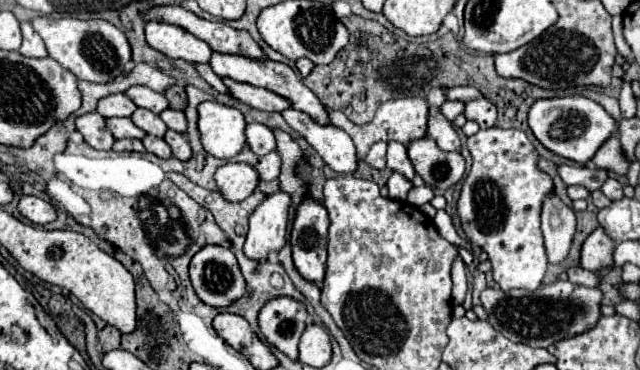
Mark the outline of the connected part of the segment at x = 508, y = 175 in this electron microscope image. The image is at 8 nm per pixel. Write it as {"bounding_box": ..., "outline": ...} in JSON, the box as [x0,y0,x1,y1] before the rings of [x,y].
{"bounding_box":[457,127,553,291],"outline":[[[491,127],[491,129],[481,129],[479,133],[475,133],[473,137],[467,139],[467,147],[471,151],[472,165],[463,187],[461,187],[461,197],[457,201],[457,213],[459,213],[459,219],[461,219],[461,227],[465,231],[465,235],[469,237],[471,243],[477,243],[487,255],[489,255],[489,261],[493,265],[493,279],[497,281],[497,285],[503,289],[503,291],[511,291],[511,289],[525,289],[525,291],[535,291],[541,281],[543,281],[543,275],[545,275],[545,269],[547,269],[547,259],[545,259],[545,251],[543,251],[543,235],[541,235],[541,229],[539,229],[539,215],[541,215],[541,207],[543,207],[543,199],[553,195],[553,181],[547,173],[543,173],[537,163],[539,163],[539,153],[537,149],[533,147],[533,143],[529,141],[529,137],[523,133],[523,131],[517,131],[517,129],[501,129],[501,127]]]}

